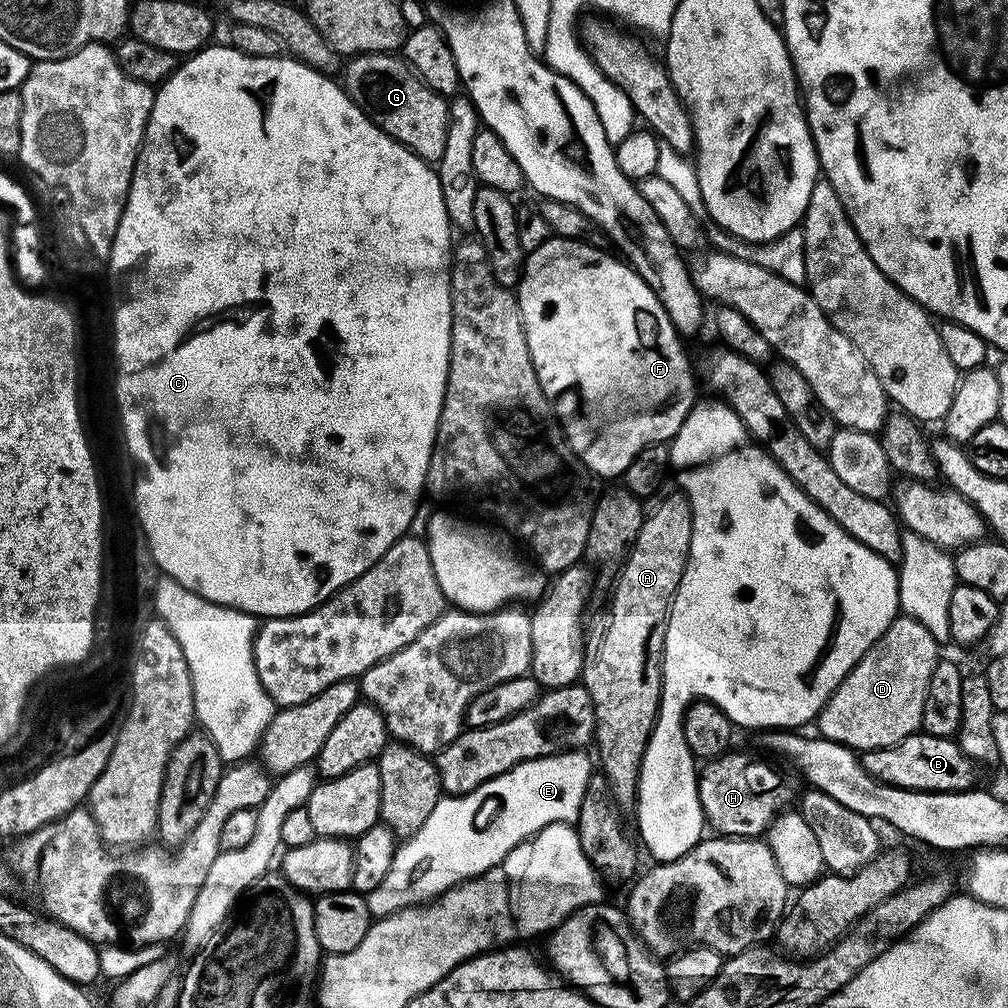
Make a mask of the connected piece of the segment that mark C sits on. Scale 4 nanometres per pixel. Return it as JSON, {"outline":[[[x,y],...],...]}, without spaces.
{"outline":[[[205,46],[205,47],[203,47],[203,48],[201,48],[201,49],[200,49],[200,51],[199,51],[199,52],[197,52],[197,53],[195,53],[195,54],[192,54],[192,55],[189,55],[189,56],[188,56],[188,57],[187,57],[187,59],[185,59],[185,60],[188,60],[188,61],[186,61],[186,62],[185,62],[185,64],[184,64],[184,61],[183,61],[183,63],[181,63],[181,64],[180,64],[180,65],[179,65],[179,67],[177,67],[177,69],[176,69],[176,71],[175,71],[175,72],[173,72],[173,73],[172,73],[172,75],[171,75],[171,76],[169,76],[169,77],[168,77],[168,79],[167,79],[167,80],[165,80],[165,81],[164,81],[164,83],[163,83],[163,84],[161,84],[161,85],[159,85],[159,87],[157,87],[157,88],[156,88],[156,89],[155,89],[155,92],[154,92],[154,95],[153,95],[153,97],[152,97],[152,113],[151,113],[151,114],[150,114],[150,118],[149,118],[149,119],[148,119],[148,125],[147,125],[147,126],[146,126],[146,130],[145,130],[145,131],[144,131],[144,141],[143,141],[143,142],[142,142],[142,146],[141,146],[141,147],[140,147],[140,153],[139,153],[139,154],[138,154],[138,158],[137,158],[137,159],[136,159],[136,165],[135,165],[135,166],[134,166],[134,174],[133,174],[133,175],[132,175],[132,181],[131,181],[131,182],[130,182],[130,190],[129,190],[129,191],[128,191],[128,201],[126,201],[126,203],[124,203],[124,209],[123,209],[123,210],[122,210],[122,218],[121,218],[121,219],[120,219],[120,221],[119,221],[119,222],[118,222],[118,230],[117,230],[117,231],[116,231],[116,233],[115,233],[115,234],[114,234],[114,238],[113,238],[113,239],[112,239],[112,251],[111,251],[111,252],[110,252],[110,254],[109,254],[109,258],[108,258],[108,260],[107,260],[107,265],[106,265],[106,270],[107,270],[107,271],[109,271],[109,272],[111,272],[111,273],[115,273],[115,274],[116,274],[116,280],[117,280],[117,281],[118,281],[118,287],[119,287],[119,288],[120,288],[120,292],[124,292],[124,304],[120,304],[120,313],[118,313],[118,315],[116,315],[116,340],[117,340],[117,341],[118,341],[118,399],[120,399],[120,404],[124,404],[124,425],[126,425],[126,438],[127,438],[127,439],[128,439],[128,444],[132,444],[132,453],[133,453],[133,454],[134,454],[134,455],[136,455],[136,456],[140,456],[140,461],[142,461],[142,466],[143,466],[143,467],[144,467],[144,469],[143,469],[143,470],[142,470],[142,478],[141,478],[141,480],[140,480],[140,492],[136,492],[136,496],[140,496],[140,517],[142,517],[142,526],[143,526],[143,528],[148,528],[148,537],[150,537],[150,550],[154,550],[154,551],[155,551],[155,552],[156,552],[156,555],[157,555],[157,557],[158,557],[158,562],[159,562],[159,563],[160,563],[160,571],[161,571],[161,573],[166,573],[166,572],[169,572],[169,573],[170,573],[170,574],[174,574],[174,575],[175,575],[175,576],[180,576],[180,579],[179,579],[179,580],[180,580],[180,581],[181,581],[181,582],[182,582],[182,586],[183,586],[183,588],[189,588],[189,589],[190,589],[190,591],[191,591],[191,592],[197,592],[197,594],[199,594],[199,595],[200,595],[200,596],[201,596],[201,598],[202,598],[202,599],[203,599],[203,600],[209,600],[209,601],[210,601],[210,602],[214,602],[214,603],[215,603],[215,604],[222,604],[222,605],[224,605],[224,607],[226,607],[226,608],[238,608],[238,609],[240,609],[240,611],[241,611],[241,612],[247,612],[247,613],[249,613],[249,614],[251,614],[251,615],[253,615],[253,616],[255,616],[255,617],[257,617],[257,618],[271,618],[271,617],[274,617],[274,616],[300,616],[300,615],[302,615],[302,614],[303,614],[303,612],[309,612],[309,610],[310,610],[310,609],[312,609],[312,608],[317,608],[317,607],[318,607],[318,606],[319,606],[319,604],[321,604],[321,603],[322,603],[322,601],[323,601],[323,600],[328,600],[328,599],[330,599],[330,597],[331,597],[331,596],[333,596],[333,595],[334,595],[334,594],[335,594],[335,593],[336,593],[336,592],[338,592],[338,591],[340,591],[340,589],[341,589],[341,588],[344,588],[344,587],[346,587],[346,586],[347,586],[347,584],[348,584],[348,583],[349,583],[349,582],[350,582],[350,581],[352,581],[352,580],[356,580],[356,579],[357,579],[357,578],[358,578],[358,577],[359,577],[359,576],[360,576],[360,575],[361,575],[361,574],[362,574],[362,573],[363,573],[363,572],[365,572],[365,571],[366,571],[366,570],[370,570],[370,566],[374,566],[374,565],[375,565],[375,564],[376,564],[376,563],[377,563],[377,562],[378,562],[378,558],[382,558],[382,554],[386,554],[386,550],[390,550],[390,546],[394,546],[394,542],[395,542],[395,541],[396,541],[396,540],[399,540],[399,539],[400,539],[400,537],[401,537],[401,536],[403,536],[403,535],[405,535],[405,533],[407,533],[407,532],[408,532],[408,527],[409,527],[409,526],[410,526],[410,522],[411,522],[411,521],[412,521],[412,519],[413,519],[413,518],[414,518],[414,514],[415,514],[415,513],[416,513],[416,505],[417,505],[417,504],[419,504],[419,503],[421,503],[421,500],[422,500],[422,496],[420,496],[420,491],[421,491],[421,492],[422,492],[422,493],[423,493],[423,492],[424,492],[424,491],[425,491],[425,488],[426,488],[426,485],[425,485],[425,482],[424,482],[424,479],[425,479],[425,478],[426,478],[426,474],[427,474],[427,473],[428,473],[428,463],[429,463],[429,462],[430,462],[430,454],[431,454],[431,453],[432,453],[432,447],[433,447],[433,446],[434,446],[434,442],[435,442],[435,441],[436,441],[436,431],[437,431],[437,430],[438,430],[438,422],[439,422],[439,421],[440,421],[440,415],[441,415],[441,414],[442,414],[442,402],[443,402],[443,401],[444,401],[444,391],[445,391],[445,390],[446,390],[446,386],[447,386],[447,385],[448,385],[448,359],[450,359],[450,358],[451,358],[451,356],[452,356],[452,287],[451,287],[451,286],[450,286],[450,278],[451,278],[451,277],[452,277],[452,274],[451,274],[451,271],[450,271],[450,257],[451,257],[451,256],[452,256],[452,255],[453,255],[453,252],[454,252],[454,239],[453,239],[453,240],[452,240],[452,232],[453,232],[453,233],[454,233],[454,228],[453,228],[453,225],[452,225],[452,224],[451,224],[451,223],[450,223],[450,221],[449,221],[449,219],[448,219],[448,215],[447,215],[447,214],[446,214],[446,202],[442,202],[442,186],[441,186],[441,185],[440,185],[440,178],[439,178],[439,175],[438,175],[438,172],[437,172],[437,169],[436,169],[436,168],[435,168],[435,167],[433,167],[433,165],[432,165],[432,164],[431,164],[431,163],[429,163],[429,161],[427,161],[427,160],[419,160],[419,158],[418,158],[418,157],[417,157],[417,156],[415,156],[415,155],[414,155],[414,153],[412,153],[412,152],[411,152],[411,151],[410,151],[410,150],[409,150],[409,149],[408,149],[408,148],[404,148],[404,147],[403,147],[403,146],[402,146],[402,145],[401,145],[401,144],[399,144],[399,143],[398,143],[398,141],[397,141],[397,140],[391,140],[391,139],[390,139],[390,138],[389,138],[389,136],[388,136],[388,135],[386,135],[386,133],[384,133],[384,131],[383,131],[383,130],[382,130],[382,129],[381,129],[381,128],[380,128],[380,127],[378,127],[378,125],[377,125],[377,124],[376,124],[376,123],[374,123],[374,122],[373,122],[373,121],[372,121],[372,120],[371,120],[371,119],[370,119],[370,118],[369,118],[369,117],[368,117],[368,115],[366,115],[366,113],[365,113],[365,112],[364,112],[364,111],[363,111],[363,110],[361,110],[361,109],[360,109],[360,107],[359,107],[359,106],[357,106],[357,104],[356,104],[356,103],[355,103],[355,102],[354,102],[354,101],[353,101],[353,100],[351,100],[351,98],[349,98],[349,96],[348,96],[348,93],[347,93],[347,92],[345,92],[345,91],[344,91],[344,89],[343,89],[343,87],[341,87],[341,85],[340,85],[340,84],[339,84],[339,83],[337,83],[337,81],[336,81],[336,80],[335,80],[335,79],[332,79],[332,78],[329,78],[329,77],[327,77],[327,76],[325,76],[325,75],[324,75],[324,73],[322,73],[322,72],[316,72],[316,71],[314,71],[314,69],[313,69],[313,68],[309,68],[309,67],[308,67],[308,65],[307,65],[307,64],[302,64],[302,63],[300,63],[300,61],[299,61],[299,60],[297,60],[297,59],[295,59],[295,58],[287,58],[287,59],[288,59],[288,60],[284,60],[284,59],[285,59],[285,57],[284,57],[284,56],[283,56],[283,55],[278,55],[278,56],[275,56],[275,57],[274,57],[274,58],[250,58],[250,57],[249,57],[249,56],[247,56],[247,55],[246,55],[246,54],[242,54],[242,53],[241,53],[241,52],[240,52],[240,51],[238,51],[238,49],[236,49],[236,48],[233,48],[233,47],[231,47],[231,46],[225,46],[225,48],[212,48],[212,47],[213,47],[213,46]]]}

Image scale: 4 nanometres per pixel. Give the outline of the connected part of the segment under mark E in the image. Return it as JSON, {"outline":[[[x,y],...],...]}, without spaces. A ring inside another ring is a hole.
{"outline":[[[573,750],[539,756],[537,760],[527,760],[514,766],[509,772],[478,786],[465,796],[445,795],[441,798],[434,810],[430,810],[430,818],[422,822],[422,830],[407,837],[397,847],[390,874],[386,874],[382,886],[367,893],[368,908],[373,917],[423,906],[457,884],[473,880],[475,876],[498,866],[498,862],[502,862],[514,846],[546,826],[576,821],[582,806],[582,794],[586,794],[586,782],[590,782],[594,775],[594,760],[588,754],[584,750]],[[491,796],[500,799],[500,809],[493,814],[489,824],[479,828],[476,815]]]}

